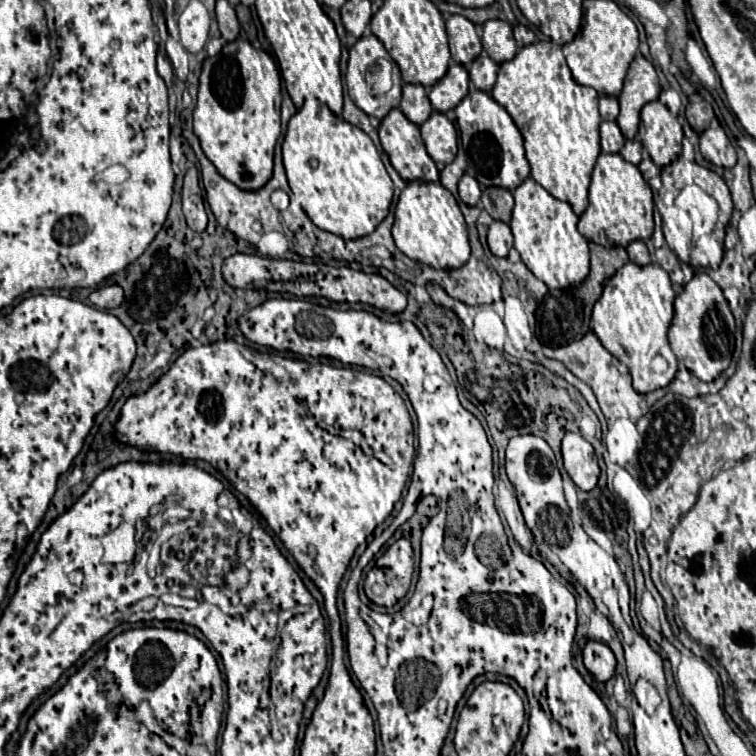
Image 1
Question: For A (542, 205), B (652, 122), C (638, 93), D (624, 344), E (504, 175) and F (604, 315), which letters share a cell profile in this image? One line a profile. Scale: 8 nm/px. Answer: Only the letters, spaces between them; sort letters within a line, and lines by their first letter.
A
B
C
D F
E

